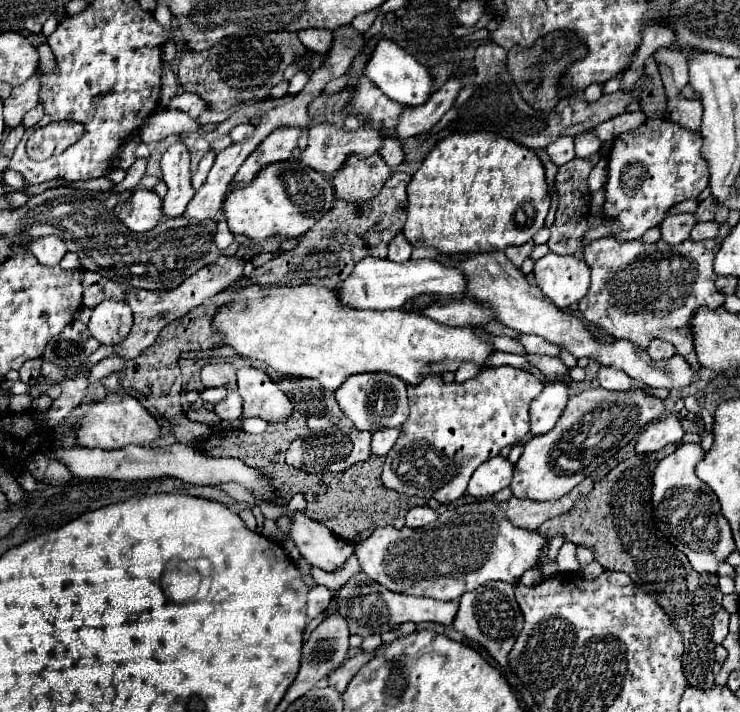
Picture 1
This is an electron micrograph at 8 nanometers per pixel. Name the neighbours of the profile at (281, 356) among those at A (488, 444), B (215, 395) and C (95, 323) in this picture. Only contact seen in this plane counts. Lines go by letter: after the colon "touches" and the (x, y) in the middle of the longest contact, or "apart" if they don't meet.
A: touches (417, 383)
B: apart
C: apart

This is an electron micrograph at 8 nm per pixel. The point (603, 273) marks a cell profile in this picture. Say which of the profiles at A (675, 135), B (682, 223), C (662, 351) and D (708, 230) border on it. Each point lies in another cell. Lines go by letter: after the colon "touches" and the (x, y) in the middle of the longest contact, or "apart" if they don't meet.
A: touches (624, 241)
B: touches (673, 244)
C: touches (666, 341)
D: touches (703, 239)

